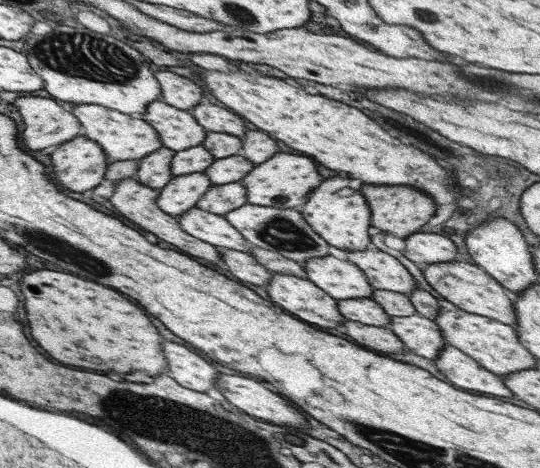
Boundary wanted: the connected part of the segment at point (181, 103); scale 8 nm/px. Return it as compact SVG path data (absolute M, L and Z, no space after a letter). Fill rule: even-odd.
M156 69L156 79L161 80L162 92L165 92L161 98L167 104L173 105L175 108L189 110L189 108L193 108L195 104L201 102L203 90L195 82L191 82L187 78L181 78L173 72L159 72L159 70L165 69ZM163 84L165 84L165 90L163 90Z

